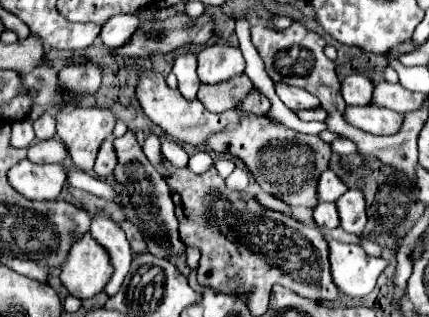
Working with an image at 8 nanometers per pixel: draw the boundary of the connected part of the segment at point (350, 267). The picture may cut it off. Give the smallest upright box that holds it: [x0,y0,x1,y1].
[328,239,388,297]

